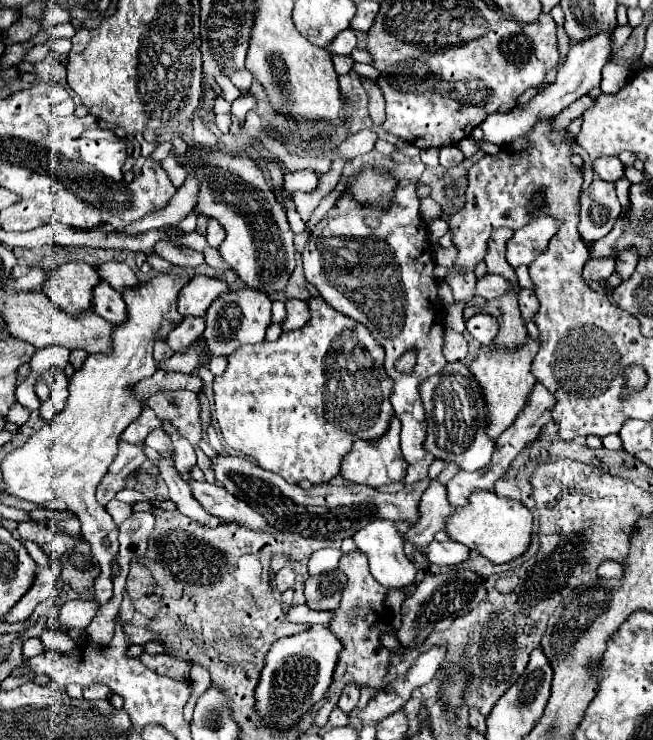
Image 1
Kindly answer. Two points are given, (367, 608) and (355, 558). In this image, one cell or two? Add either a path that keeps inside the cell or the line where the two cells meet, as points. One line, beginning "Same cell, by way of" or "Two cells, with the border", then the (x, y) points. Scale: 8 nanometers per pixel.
Same cell, by way of (361, 593)

